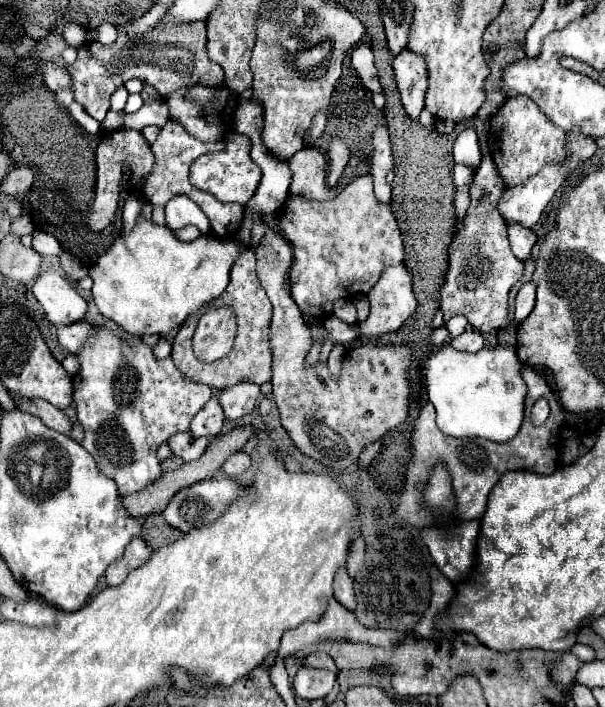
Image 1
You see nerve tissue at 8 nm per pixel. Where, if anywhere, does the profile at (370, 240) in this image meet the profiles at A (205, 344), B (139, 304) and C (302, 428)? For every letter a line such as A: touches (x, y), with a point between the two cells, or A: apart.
A: apart
B: touches (282, 206)
C: touches (288, 272)

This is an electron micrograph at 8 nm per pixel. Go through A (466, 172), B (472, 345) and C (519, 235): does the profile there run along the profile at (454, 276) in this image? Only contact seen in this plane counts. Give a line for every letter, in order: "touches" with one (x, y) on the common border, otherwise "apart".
A: touches (474, 175)
B: touches (479, 331)
C: touches (511, 247)

